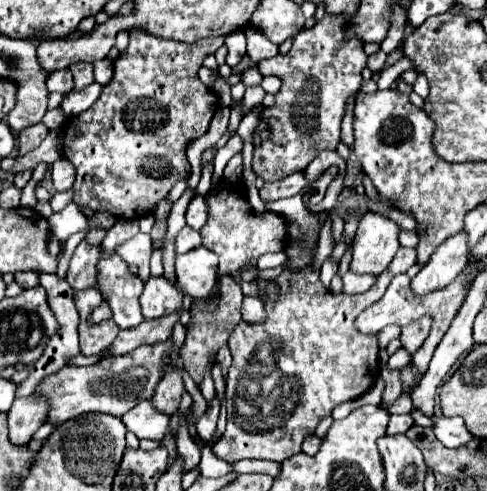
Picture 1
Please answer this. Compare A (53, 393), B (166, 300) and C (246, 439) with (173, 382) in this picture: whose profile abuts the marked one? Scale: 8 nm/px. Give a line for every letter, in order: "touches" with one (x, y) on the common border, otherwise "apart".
A: touches (158, 382)
B: apart
C: apart

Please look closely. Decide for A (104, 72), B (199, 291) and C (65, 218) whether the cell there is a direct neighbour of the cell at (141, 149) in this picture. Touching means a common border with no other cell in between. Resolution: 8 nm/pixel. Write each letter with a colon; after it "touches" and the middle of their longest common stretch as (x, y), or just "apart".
A: touches (112, 75)
B: apart
C: touches (76, 204)

